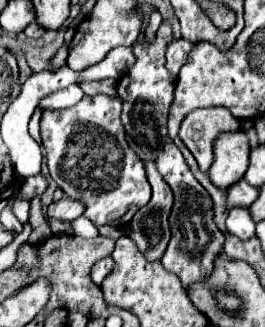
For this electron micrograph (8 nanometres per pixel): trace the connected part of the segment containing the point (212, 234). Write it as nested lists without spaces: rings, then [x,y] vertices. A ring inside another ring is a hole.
[[[162,21],[162,25],[156,31],[156,37],[150,43],[136,41],[134,45],[136,63],[124,73],[124,77],[120,77],[118,97],[122,99],[122,125],[126,133],[132,135],[136,145],[140,145],[142,151],[156,161],[158,171],[162,173],[164,181],[168,181],[168,185],[174,191],[174,207],[170,215],[172,239],[168,243],[166,253],[162,255],[162,265],[170,273],[178,275],[182,285],[188,287],[190,283],[204,281],[212,273],[214,259],[224,245],[224,235],[212,221],[212,199],[208,191],[194,179],[182,153],[174,145],[174,141],[168,137],[166,117],[168,117],[168,107],[174,99],[176,77],[166,69],[164,55],[166,55],[166,47],[172,41],[174,41],[174,35],[168,21]]]

